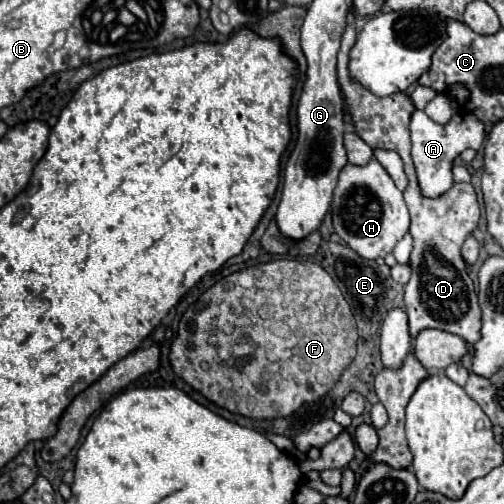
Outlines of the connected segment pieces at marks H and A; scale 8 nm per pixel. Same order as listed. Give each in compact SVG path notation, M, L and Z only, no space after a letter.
M377 159L369 165L345 165L331 203L335 233L363 259L379 259L393 251L393 247L409 231L409 211L403 193L395 187L393 179Z
M415 111L411 115L411 157L415 163L419 187L423 195L427 197L439 197L445 193L455 181L453 181L453 161L467 149L475 147L479 149L485 141L485 127L483 121L477 119L471 113L457 113L451 117L447 125L439 125L433 119L429 119L423 111Z

